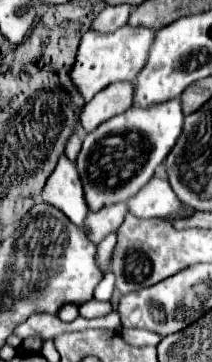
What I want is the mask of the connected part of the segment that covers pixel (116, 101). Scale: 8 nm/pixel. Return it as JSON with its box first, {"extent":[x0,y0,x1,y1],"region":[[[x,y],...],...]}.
{"extent":[78,81,132,133],"region":[[[132,81],[114,83],[96,93],[94,99],[84,105],[78,121],[84,127],[84,131],[90,133],[106,119],[112,119],[114,115],[120,115],[130,107],[132,107]]]}

